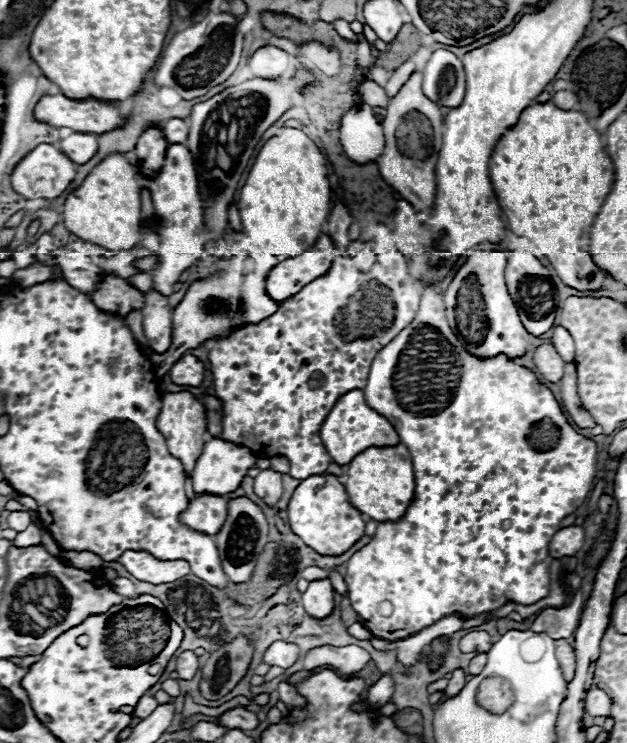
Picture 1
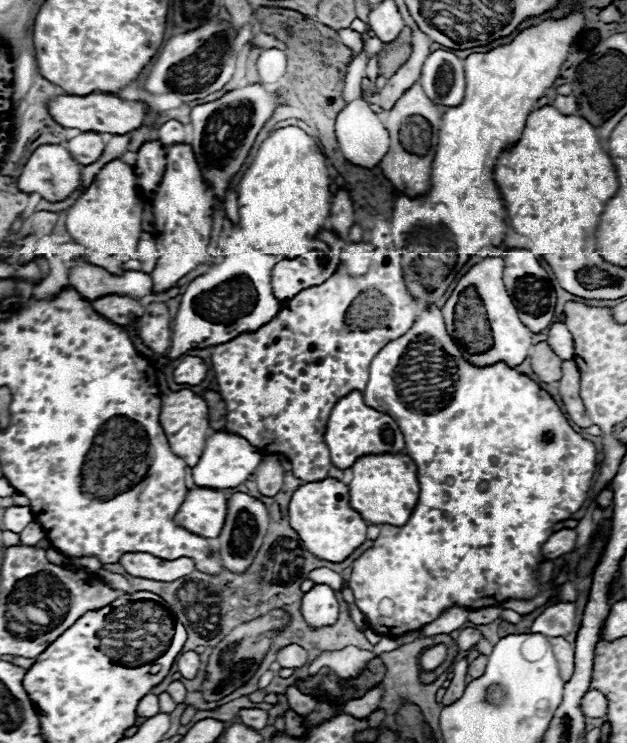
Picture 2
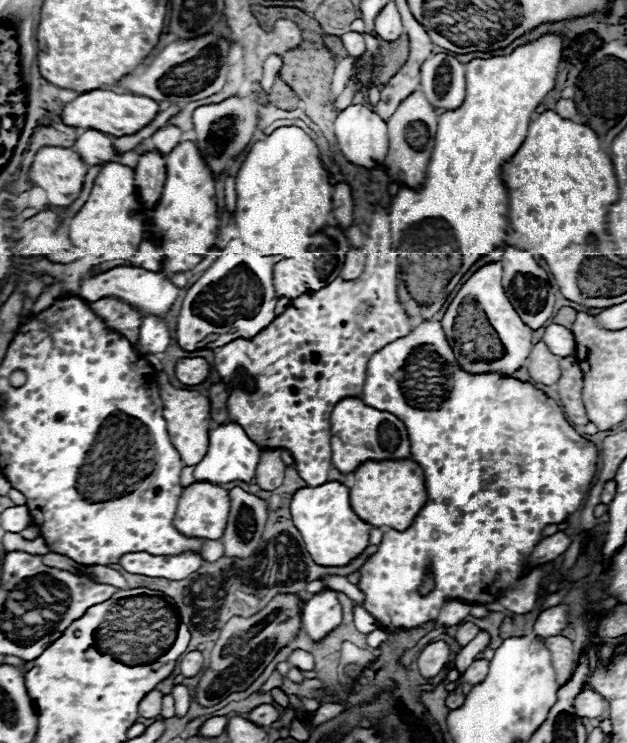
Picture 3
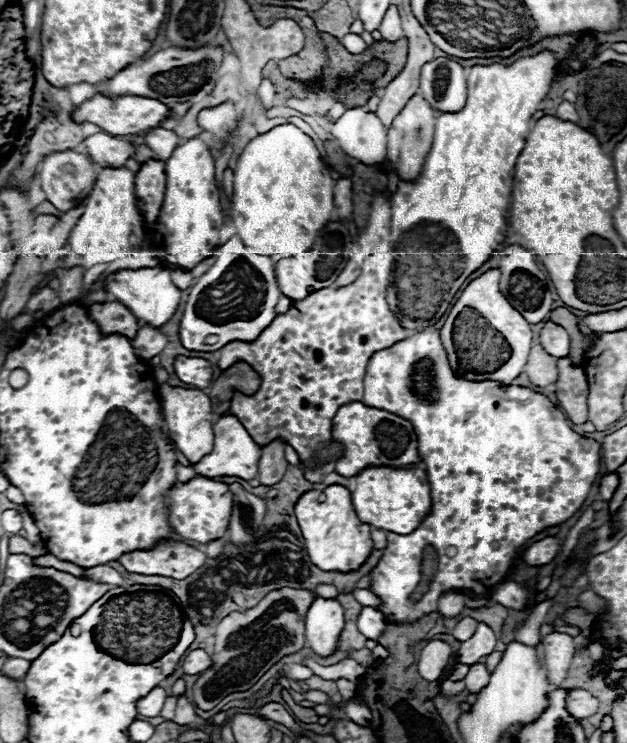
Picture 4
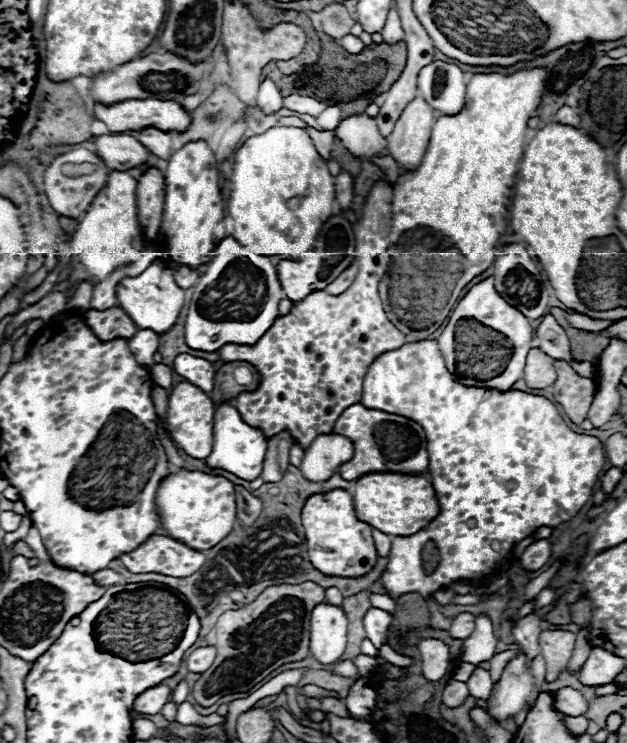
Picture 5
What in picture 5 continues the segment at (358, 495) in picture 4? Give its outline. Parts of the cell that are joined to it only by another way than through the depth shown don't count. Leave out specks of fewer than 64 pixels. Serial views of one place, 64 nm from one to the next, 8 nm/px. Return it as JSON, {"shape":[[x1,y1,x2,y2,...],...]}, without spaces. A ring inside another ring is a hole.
{"shape":[[380,472,368,474,356,480,356,492,352,496,356,516,372,528,390,536,410,536,426,528,438,514,440,504,434,486,424,474,394,474]]}

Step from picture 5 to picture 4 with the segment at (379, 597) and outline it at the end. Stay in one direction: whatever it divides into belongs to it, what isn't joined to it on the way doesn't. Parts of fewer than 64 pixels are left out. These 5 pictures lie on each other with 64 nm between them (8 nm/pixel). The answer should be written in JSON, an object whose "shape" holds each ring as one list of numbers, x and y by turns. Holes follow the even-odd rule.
{"shape":[[354,590,352,594,362,606,380,606,382,604,382,600,376,594,372,594,370,590]]}

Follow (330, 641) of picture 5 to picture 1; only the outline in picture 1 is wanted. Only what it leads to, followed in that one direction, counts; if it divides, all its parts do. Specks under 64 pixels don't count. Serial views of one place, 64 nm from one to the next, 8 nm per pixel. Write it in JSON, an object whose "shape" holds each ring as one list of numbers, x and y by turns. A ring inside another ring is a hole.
{"shape":[[328,580,310,582,308,590,302,594,304,612,312,618,328,618,334,612,334,588]]}

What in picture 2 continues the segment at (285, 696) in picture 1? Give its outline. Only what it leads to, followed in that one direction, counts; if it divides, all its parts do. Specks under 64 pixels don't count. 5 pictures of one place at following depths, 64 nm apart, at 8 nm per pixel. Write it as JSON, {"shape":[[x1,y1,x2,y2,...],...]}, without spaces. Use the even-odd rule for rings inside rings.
{"shape":[[288,688,286,696,288,696,288,702,290,702,292,710,298,712,300,716,308,716,316,708,316,700,308,694,302,694,298,688]]}

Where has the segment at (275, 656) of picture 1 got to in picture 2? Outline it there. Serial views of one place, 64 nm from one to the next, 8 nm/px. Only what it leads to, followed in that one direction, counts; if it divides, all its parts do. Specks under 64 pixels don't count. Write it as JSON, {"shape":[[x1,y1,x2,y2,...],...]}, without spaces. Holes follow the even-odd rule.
{"shape":[[296,644,292,646,286,646,284,650,280,650,278,654,278,660,276,660,282,668,302,668,310,662,308,658,308,652]]}

